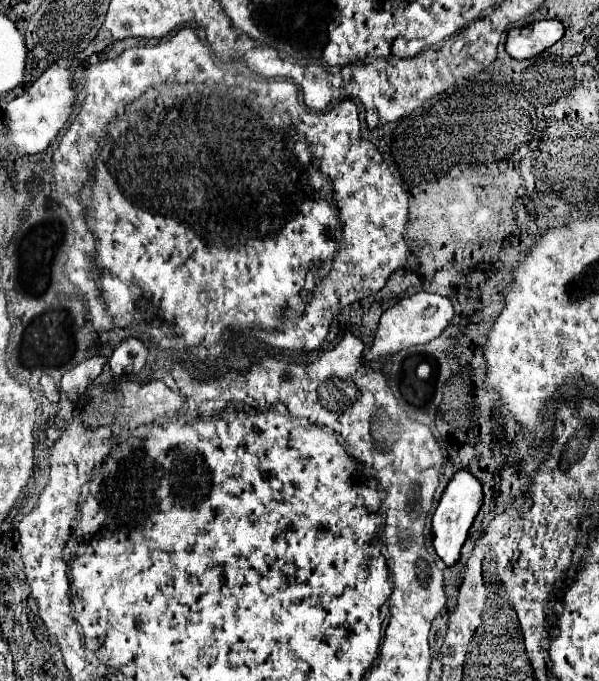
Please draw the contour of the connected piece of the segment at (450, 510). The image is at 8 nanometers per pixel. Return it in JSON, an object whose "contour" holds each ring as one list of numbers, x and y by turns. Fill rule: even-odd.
{"contour":[[458,471,452,481,448,483,434,515,432,515,432,533,434,533,434,549,438,553,438,557,450,567,458,561,460,557,460,549,466,541,466,535,468,535,468,529,476,517,476,513,480,511,482,507,482,485,480,481,470,475,468,471]]}

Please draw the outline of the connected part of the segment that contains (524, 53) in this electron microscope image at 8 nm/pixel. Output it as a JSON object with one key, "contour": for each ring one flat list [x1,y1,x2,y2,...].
{"contour":[[554,19,534,21,526,27,516,27,508,31,506,51,514,59,530,59,550,45,554,45,564,35,564,25]]}

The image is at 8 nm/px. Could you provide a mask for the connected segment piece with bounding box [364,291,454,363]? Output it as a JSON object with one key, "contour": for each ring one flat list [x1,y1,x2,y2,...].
{"contour":[[422,291,422,293,416,293,412,297,404,297,402,301,398,301,396,305,392,305,388,311,382,313,372,347,368,349,364,359,370,363,370,361,376,361,384,355,394,355,402,349,430,343,432,339,436,339,444,331,444,327,450,323,452,317,454,317,452,303,442,295]]}

